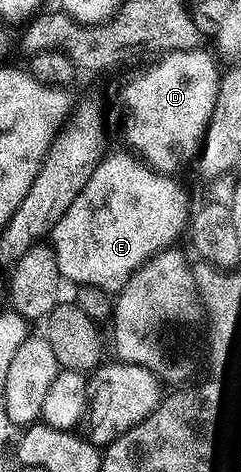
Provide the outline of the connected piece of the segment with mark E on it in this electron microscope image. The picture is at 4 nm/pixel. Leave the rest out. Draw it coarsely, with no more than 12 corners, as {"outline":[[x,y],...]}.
{"outline":[[106,154],[52,229],[62,280],[117,293],[190,222],[189,195]]}

